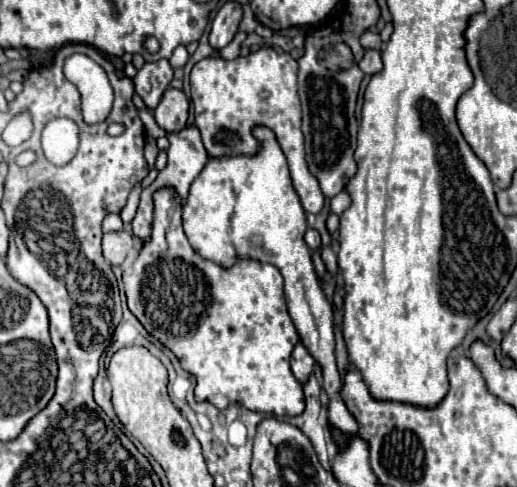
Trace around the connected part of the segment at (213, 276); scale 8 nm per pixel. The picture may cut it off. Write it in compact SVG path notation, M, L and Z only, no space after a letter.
M163 188L159 192L155 192L153 196L153 202L155 202L155 220L153 220L153 234L151 234L151 240L139 250L137 254L137 260L133 264L133 270L123 274L123 284L125 284L125 294L127 294L127 304L129 304L129 310L141 320L141 324L157 338L161 340L167 348L173 350L173 354L181 360L181 366L193 374L197 378L197 386L195 386L195 398L197 400L209 400L211 404L215 404L217 408L225 408L229 406L231 402L243 402L245 408L249 410L255 410L255 412L269 412L269 414L275 414L275 416L297 416L305 410L305 394L303 394L303 384L293 376L293 370L291 370L291 352L299 340L299 334L297 334L297 328L289 316L289 310L287 310L287 300L285 300L285 288L283 288L283 276L281 272L271 266L271 264L261 264L261 262L255 262L255 260L237 260L231 268L221 268L201 256L197 256L181 228L181 200L179 196L169 190L169 188Z

